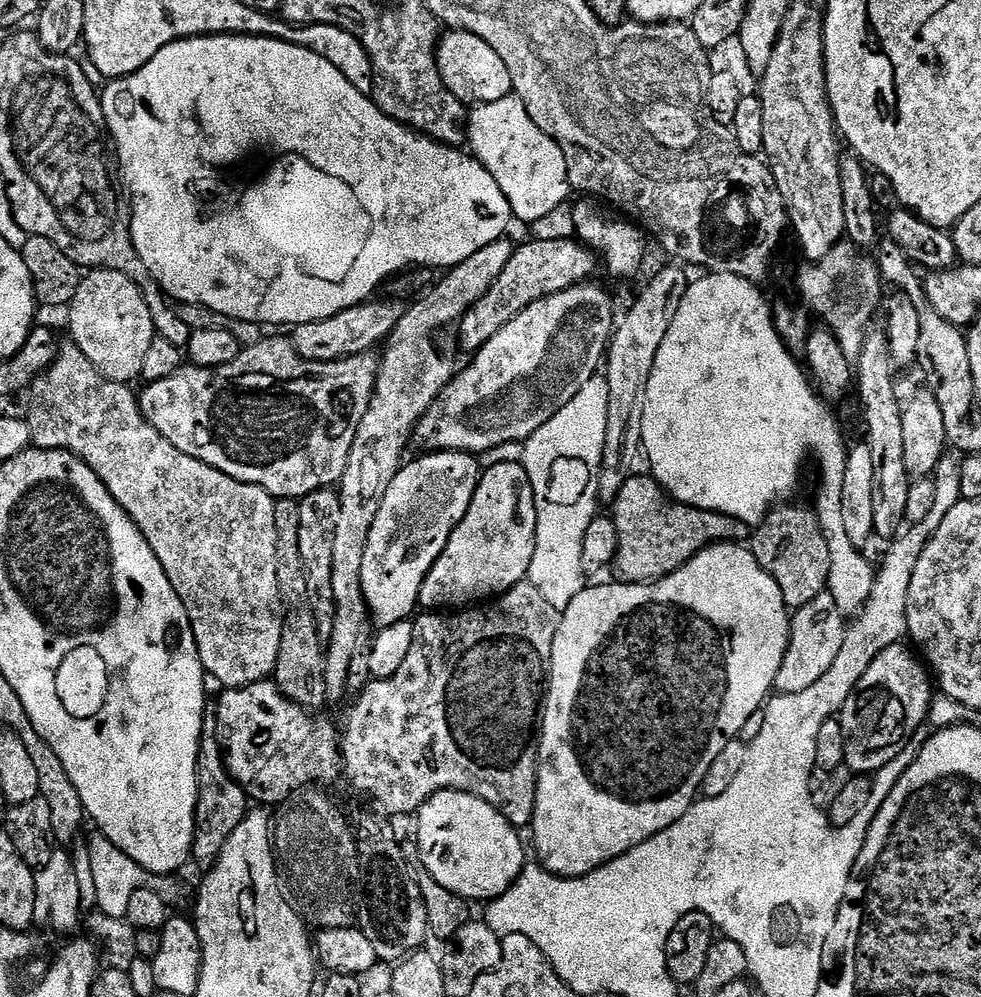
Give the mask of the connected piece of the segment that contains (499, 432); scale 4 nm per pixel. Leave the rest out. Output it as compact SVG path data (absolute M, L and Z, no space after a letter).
M581 282L575 288L568 288L564 292L555 292L549 296L543 296L540 300L536 300L532 304L527 304L525 308L518 313L510 322L506 322L506 326L502 326L502 330L498 330L498 334L494 334L494 338L490 338L490 342L486 342L471 357L472 360L465 366L461 372L457 371L449 380L448 385L440 391L434 403L426 410L426 414L416 423L414 429L415 443L420 443L421 449L428 452L466 452L469 454L479 454L490 450L492 447L498 447L500 444L512 444L529 440L535 432L540 429L554 413L562 406L566 406L566 402L570 402L570 398L583 384L592 376L597 375L596 368L605 363L606 353L608 351L608 342L612 338L614 331L614 316L612 320L612 304L608 301L608 296L593 282Z

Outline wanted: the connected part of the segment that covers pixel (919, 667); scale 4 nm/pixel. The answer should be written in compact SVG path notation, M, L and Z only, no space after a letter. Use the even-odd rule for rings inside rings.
M907 643L886 646L878 654L878 658L870 662L870 670L866 670L866 674L858 678L854 690L850 690L850 698L846 698L838 713L844 739L843 767L849 768L849 773L852 774L875 774L882 766L886 766L886 762L894 759L904 745L915 737L912 735L927 718L928 711L932 708L932 688L934 692L934 680L925 661Z

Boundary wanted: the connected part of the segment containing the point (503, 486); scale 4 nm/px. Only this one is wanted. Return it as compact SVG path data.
M508 461L483 469L466 514L422 582L419 607L460 610L487 602L501 592L509 592L527 577L535 545L536 503L523 463Z

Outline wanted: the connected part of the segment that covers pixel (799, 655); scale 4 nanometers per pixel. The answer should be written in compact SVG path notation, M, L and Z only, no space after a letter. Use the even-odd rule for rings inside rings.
M825 590L814 602L795 609L788 629L788 649L778 670L775 691L780 694L798 694L814 686L834 666L838 650L842 650L846 618L838 610L831 594Z

